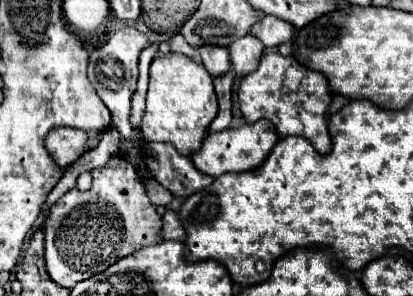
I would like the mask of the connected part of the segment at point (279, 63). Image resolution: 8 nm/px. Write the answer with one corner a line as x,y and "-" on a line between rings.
269,52
261,58
259,68
251,74
247,74
239,84
239,106
245,116
245,120
257,122
259,118
267,118
275,124
281,136
305,136
319,154
327,154
331,150
331,138
327,130
327,108
331,104
331,90
329,80
321,72
305,70
305,76
301,80
299,90
285,88
285,70
292,65
292,58
285,58
279,52

